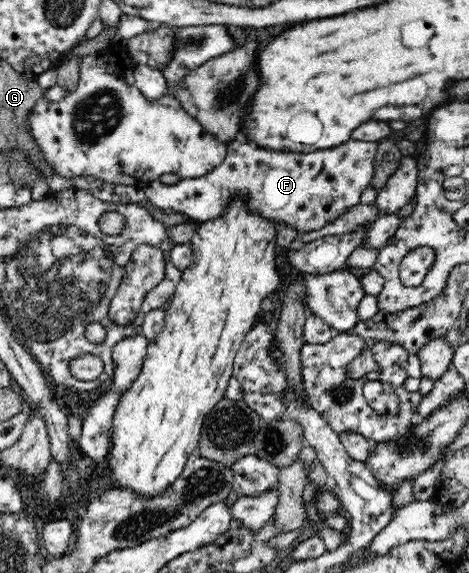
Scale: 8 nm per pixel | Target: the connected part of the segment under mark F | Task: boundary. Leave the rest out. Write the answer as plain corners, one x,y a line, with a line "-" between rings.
351,138
332,149
283,153
237,139
228,145
226,159
213,172
196,179
183,179
177,185
154,180
143,190
147,201
159,209
184,213
193,223
219,217
229,201
238,195
249,211
269,221
290,225
299,233
313,232
359,204
363,191
372,185
377,149
377,142

